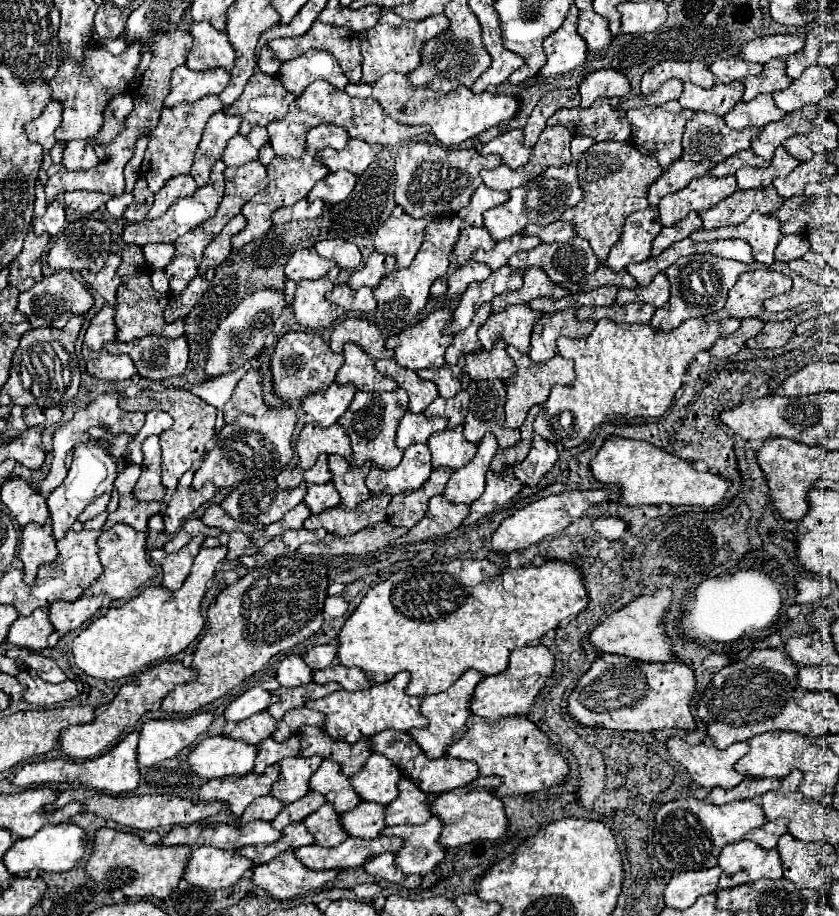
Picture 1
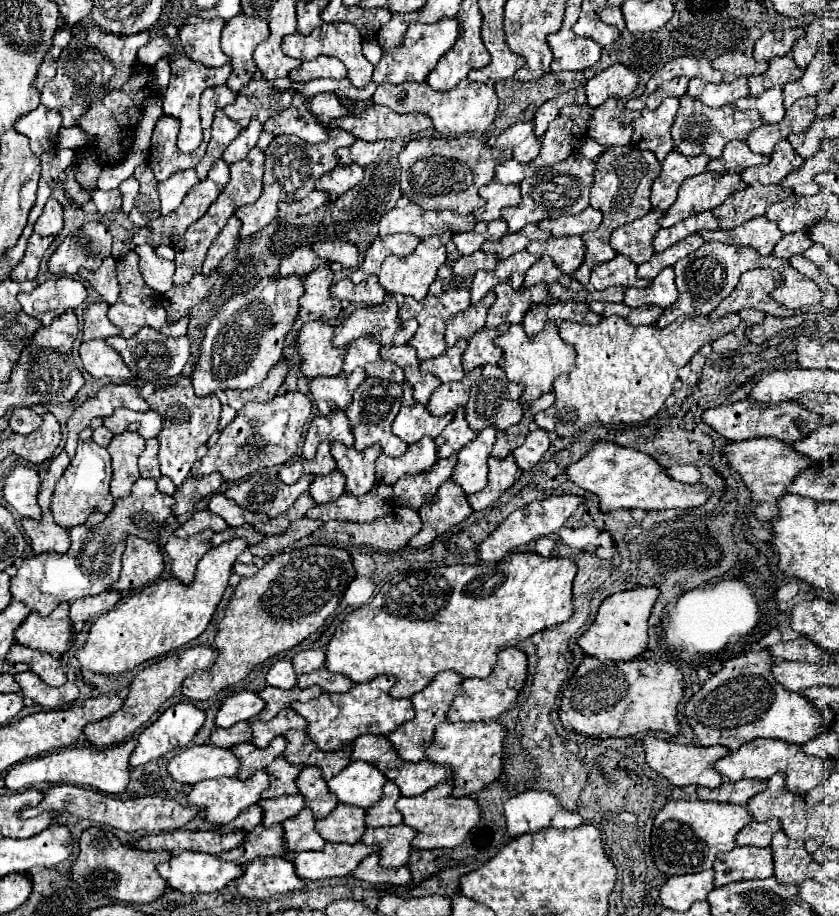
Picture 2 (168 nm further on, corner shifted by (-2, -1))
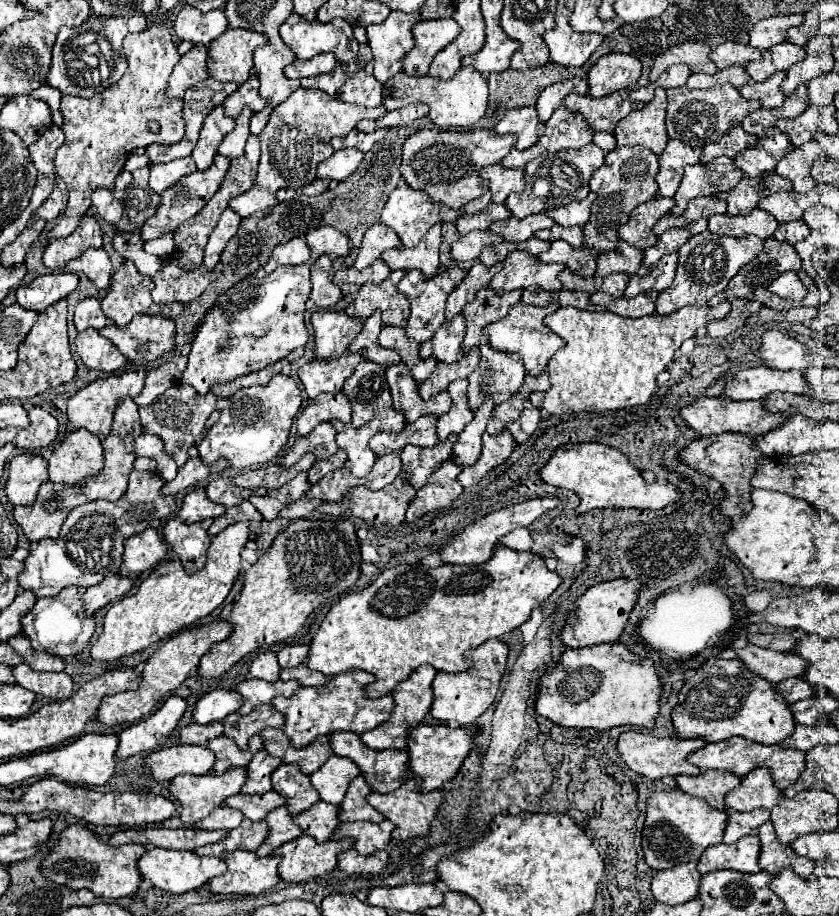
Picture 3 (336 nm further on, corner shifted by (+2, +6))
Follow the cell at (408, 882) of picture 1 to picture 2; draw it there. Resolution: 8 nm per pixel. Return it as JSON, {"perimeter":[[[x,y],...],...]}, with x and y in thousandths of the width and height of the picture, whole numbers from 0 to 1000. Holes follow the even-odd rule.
{"perimeter":[[[441,932],[420,952],[422,959],[441,965],[484,965],[489,963],[486,948],[455,948],[451,943],[451,932]]]}

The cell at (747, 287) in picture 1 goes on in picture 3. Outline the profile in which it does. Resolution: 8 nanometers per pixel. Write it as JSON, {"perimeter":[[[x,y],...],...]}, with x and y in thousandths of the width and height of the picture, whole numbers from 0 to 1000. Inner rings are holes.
{"perimeter":[[[915,261],[911,276],[906,276],[899,285],[894,285],[892,289],[887,289],[887,294],[882,294],[882,298],[868,309],[868,313],[861,320],[856,320],[853,324],[849,324],[849,329],[844,329],[844,333],[851,335],[851,333],[856,333],[861,329],[870,329],[870,326],[877,326],[880,324],[880,326],[892,326],[892,329],[906,329],[908,333],[913,333],[918,337],[925,337],[925,340],[939,340],[939,337],[949,335],[949,331],[946,329],[939,329],[939,326],[930,326],[927,322],[923,322],[923,320],[915,318],[915,311],[930,300],[930,296],[949,296],[949,300],[961,311],[963,322],[958,324],[956,333],[965,333],[965,335],[975,335],[977,333],[977,316],[965,305],[965,300],[956,294],[956,283],[951,281],[949,272],[942,265],[930,265],[925,261]]]}

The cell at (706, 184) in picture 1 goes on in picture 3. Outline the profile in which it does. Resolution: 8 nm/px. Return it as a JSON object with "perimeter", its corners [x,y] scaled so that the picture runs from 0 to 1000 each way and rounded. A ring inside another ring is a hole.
{"perimeter":[[[858,171],[849,178],[832,178],[827,182],[820,182],[803,213],[806,224],[799,233],[801,235],[815,233],[820,219],[827,215],[856,213],[861,209],[872,206],[884,195],[884,191],[887,189],[875,180],[870,171]]]}

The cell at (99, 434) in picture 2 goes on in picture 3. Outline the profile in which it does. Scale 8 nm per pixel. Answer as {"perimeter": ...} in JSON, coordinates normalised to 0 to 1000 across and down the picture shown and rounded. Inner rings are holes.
{"perimeter":[[[153,405],[145,409],[133,409],[126,414],[117,414],[107,420],[103,420],[100,425],[95,425],[91,431],[86,431],[81,436],[81,460],[83,460],[83,468],[91,471],[95,466],[106,469],[118,479],[126,479],[132,471],[136,447],[138,442],[143,442],[150,433],[162,433],[169,427],[172,420],[172,409],[162,407],[162,405]]]}

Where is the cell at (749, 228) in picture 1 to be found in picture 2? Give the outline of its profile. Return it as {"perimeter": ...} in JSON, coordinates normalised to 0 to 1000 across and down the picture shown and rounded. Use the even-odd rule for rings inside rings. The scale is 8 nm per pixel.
{"perimeter":[[[913,236],[899,238],[887,242],[884,247],[875,249],[875,251],[839,251],[834,253],[834,258],[841,264],[856,262],[863,266],[880,266],[880,269],[896,269],[901,271],[908,279],[920,277],[925,264],[932,260],[932,253],[927,251],[925,242],[918,242]]]}

